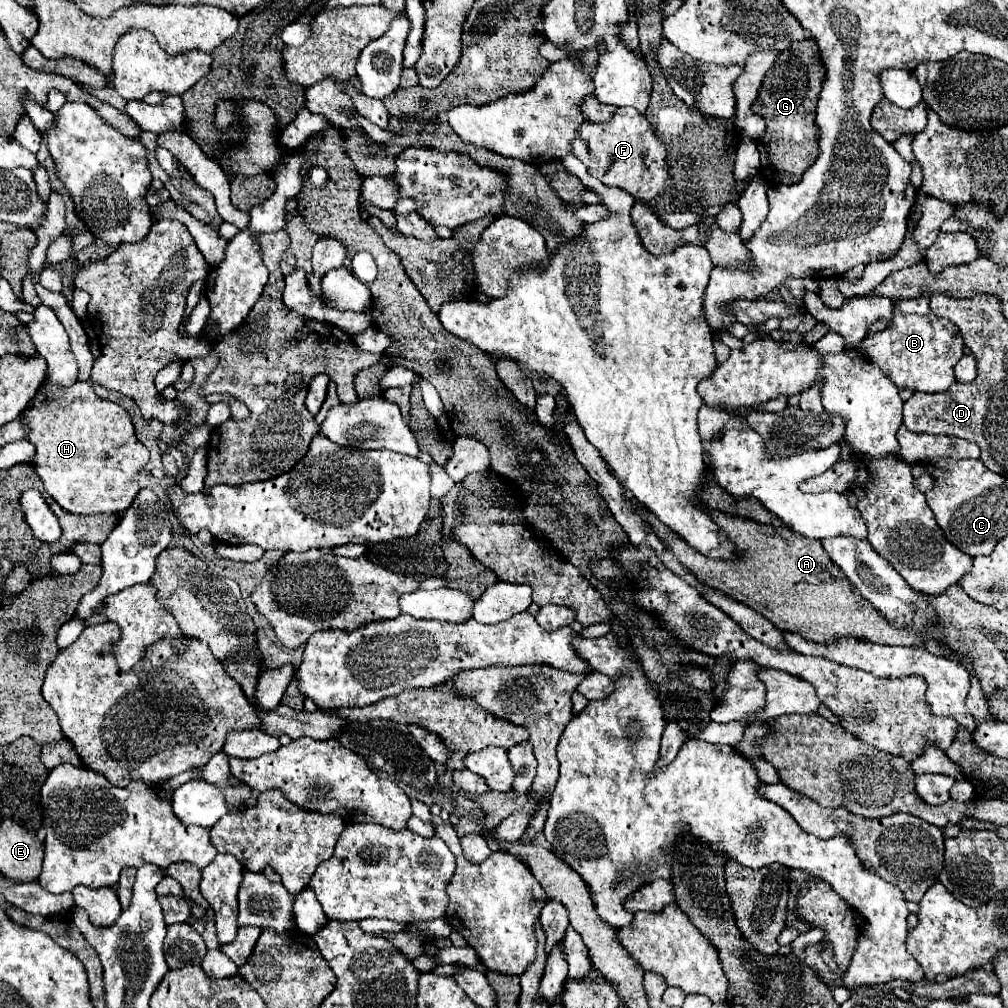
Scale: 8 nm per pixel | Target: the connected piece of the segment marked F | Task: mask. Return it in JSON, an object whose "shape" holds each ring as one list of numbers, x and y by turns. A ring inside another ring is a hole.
{"shape":[[617,108,613,118,601,124,585,122,571,142,573,154,587,166,587,172,599,178,605,186,621,188,639,202,655,202,667,196,671,188,671,174,667,164,667,150,655,136,651,124,635,108]]}

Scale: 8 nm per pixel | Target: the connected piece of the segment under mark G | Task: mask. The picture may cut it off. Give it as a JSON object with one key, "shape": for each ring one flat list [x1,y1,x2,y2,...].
{"shape":[[807,38,803,42,793,42,791,50,777,56,771,70,765,74,759,88,759,96,751,110,765,120,765,132,755,140,761,154,759,174,767,184,795,184,815,162,819,154,817,146,817,126,815,126,815,106,821,92,821,82,825,78,825,68,819,58,817,42]]}

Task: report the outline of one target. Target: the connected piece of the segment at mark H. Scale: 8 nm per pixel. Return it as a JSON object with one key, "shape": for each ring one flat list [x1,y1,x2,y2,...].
{"shape":[[43,380,19,418,27,424,27,440,37,450,33,468,63,510,94,515,121,513,131,506,139,494,137,478,149,460,149,450,137,440,131,416,119,404,101,400,89,382,61,388]]}

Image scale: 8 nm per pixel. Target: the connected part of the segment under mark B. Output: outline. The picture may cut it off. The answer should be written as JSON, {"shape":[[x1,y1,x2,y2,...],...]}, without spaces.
{"shape":[[893,304,893,322,887,330,865,338,857,350,877,364,881,372,893,380,899,388,911,388,919,392,943,392,955,382,953,366,963,356,963,338,959,328,935,314,903,314]]}

